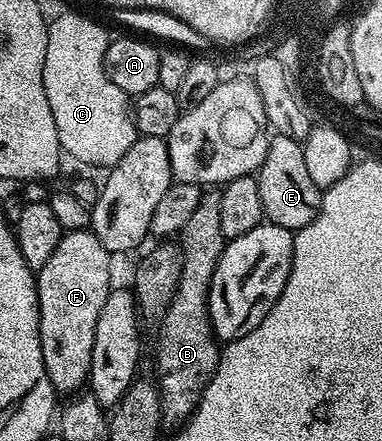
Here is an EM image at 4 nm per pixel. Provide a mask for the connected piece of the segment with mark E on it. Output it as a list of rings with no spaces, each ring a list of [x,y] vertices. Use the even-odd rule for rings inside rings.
[[[281,133],[275,134],[270,140],[265,161],[260,165],[255,178],[261,196],[261,211],[267,224],[295,231],[309,225],[318,215],[322,191],[316,186],[314,179],[310,179],[301,142]]]

